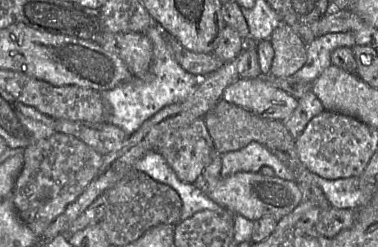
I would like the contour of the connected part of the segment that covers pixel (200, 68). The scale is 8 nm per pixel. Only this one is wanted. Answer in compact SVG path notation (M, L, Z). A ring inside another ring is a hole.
M165 35L166 44L176 62L188 73L204 77L223 66L224 62L213 53L195 53L181 45L171 35Z

